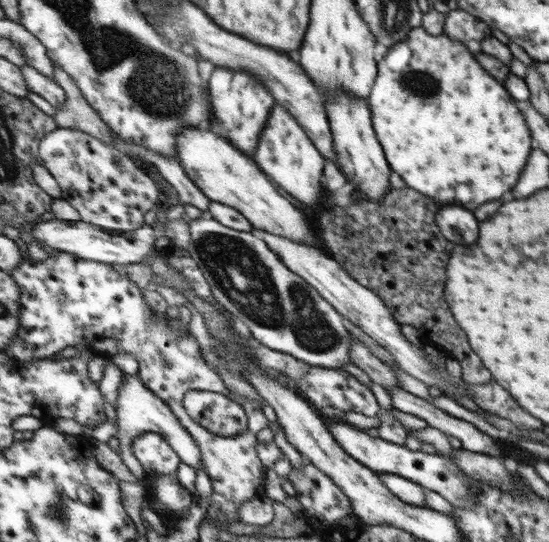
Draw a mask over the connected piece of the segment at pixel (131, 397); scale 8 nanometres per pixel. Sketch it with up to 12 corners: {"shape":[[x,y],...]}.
{"shape":[[127,374],[116,403],[119,455],[147,477],[134,439],[161,432],[189,467],[194,439],[139,375]]}

